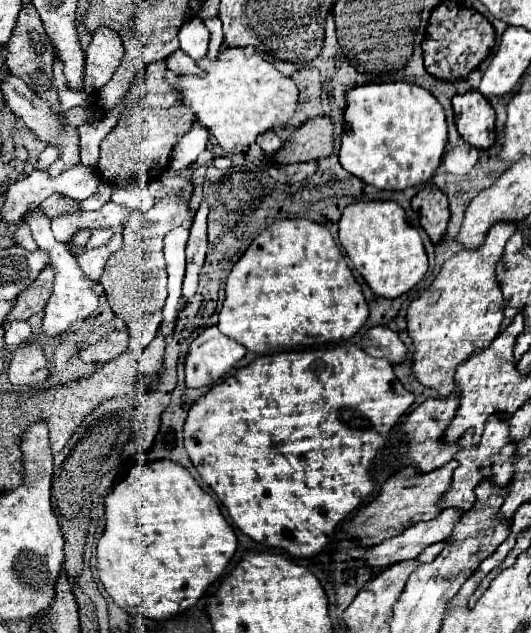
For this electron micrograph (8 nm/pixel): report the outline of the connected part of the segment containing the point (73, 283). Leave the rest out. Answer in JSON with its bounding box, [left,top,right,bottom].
[24,213,98,337]

